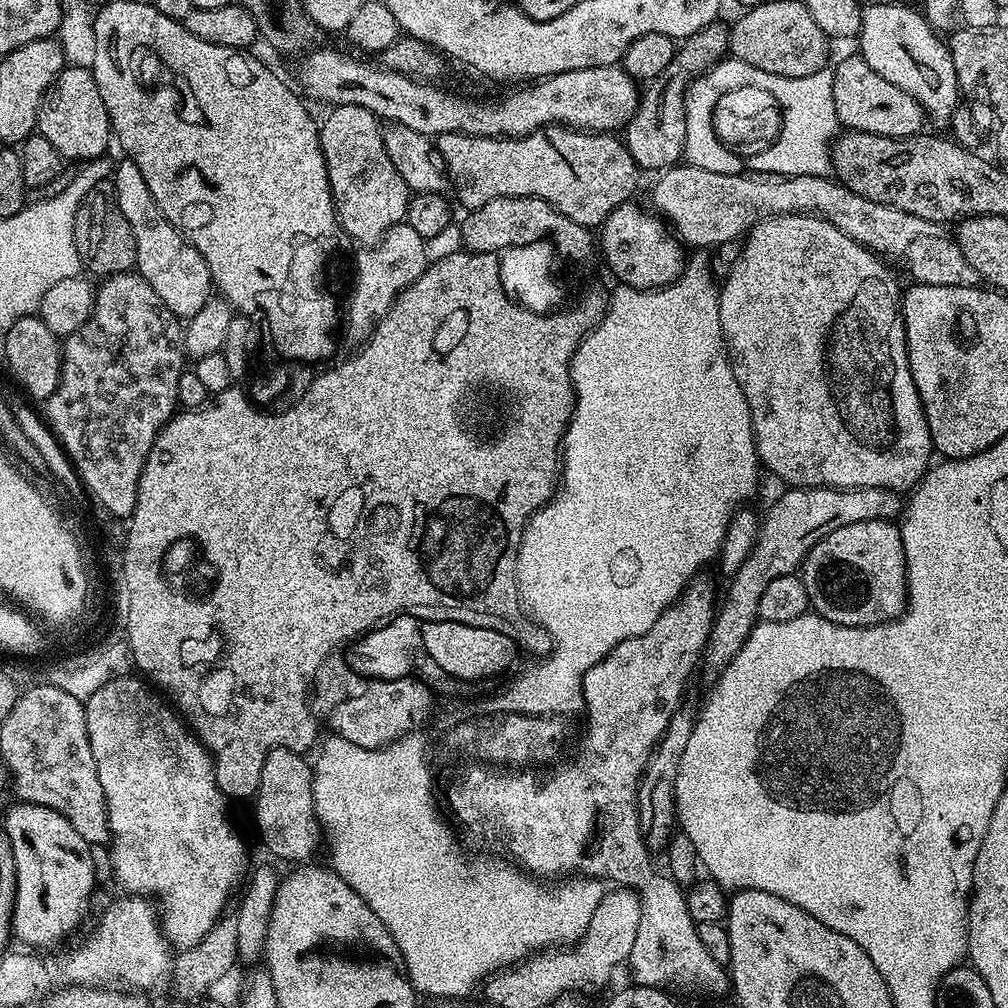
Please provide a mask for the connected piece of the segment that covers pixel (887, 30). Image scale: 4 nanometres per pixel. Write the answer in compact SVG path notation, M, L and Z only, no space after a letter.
M901 2L892 5L863 5L860 9L858 52L864 57L870 70L874 70L874 74L882 74L886 82L894 82L898 90L906 90L906 94L910 94L910 98L917 100L931 119L933 116L934 119L944 122L956 108L961 91L960 85L956 82L952 55L948 52L947 43L943 39L940 41L940 36L941 33L933 28L917 9L915 12Z

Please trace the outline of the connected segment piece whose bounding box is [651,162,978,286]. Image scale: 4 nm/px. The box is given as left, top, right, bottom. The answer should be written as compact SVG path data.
M681 162L675 168L661 171L655 180L651 207L663 217L681 245L689 249L692 247L711 250L718 244L730 244L739 241L749 228L762 220L769 220L772 216L785 216L800 212L804 216L819 216L821 220L838 226L842 234L854 238L854 242L864 245L871 252L889 261L897 260L898 263L904 264L905 270L912 275L911 279L915 283L933 284L934 286L973 286L978 280L974 266L966 262L966 254L962 254L962 250L956 244L955 235L947 227L934 222L926 222L926 218L914 218L914 214L894 210L894 206L882 206L882 202L870 202L870 198L862 198L862 194L854 194L854 190L850 190L835 178L783 176L773 172L714 174L714 170L702 170L693 164Z

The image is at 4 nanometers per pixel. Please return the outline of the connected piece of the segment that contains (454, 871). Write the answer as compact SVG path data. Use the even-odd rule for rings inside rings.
M335 734L329 735L319 745L312 770L312 793L314 794L316 819L320 821L320 827L326 833L327 843L328 840L332 843L331 867L360 895L362 902L366 902L366 906L370 906L370 910L374 910L374 914L378 914L378 918L382 918L382 926L386 926L386 930L390 930L390 934L402 954L404 968L408 972L408 980L421 997L464 996L475 986L477 989L481 982L487 980L493 972L499 969L510 968L513 964L519 964L520 961L527 960L529 956L543 953L545 950L556 950L561 946L575 945L577 940L583 938L586 934L586 926L590 926L590 918L594 918L594 910L598 910L598 902L602 902L606 891L605 885L601 881L591 878L564 878L559 882L541 882L515 863L509 862L507 859L504 859L505 861L495 860L492 856L480 856L471 864L467 854L456 845L456 836L452 833L453 825L447 819L444 821L440 817L441 809L438 804L428 804L428 812L392 812L392 804L372 804L372 796L376 796L376 788L380 788L380 784L364 784L364 752L360 752L361 749L362 746L354 746L350 742L346 742L346 738Z

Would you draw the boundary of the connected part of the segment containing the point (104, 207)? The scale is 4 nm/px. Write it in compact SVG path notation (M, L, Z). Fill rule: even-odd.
M111 179L98 182L86 198L82 198L82 206L78 206L78 214L74 218L74 246L78 246L78 258L85 269L93 272L93 277L107 278L123 272L131 272L136 266L136 243L134 230L130 230L130 222L126 222L126 214L118 210L116 185Z

